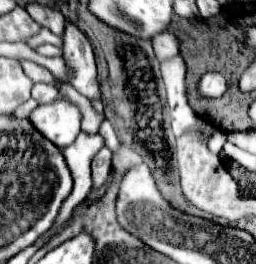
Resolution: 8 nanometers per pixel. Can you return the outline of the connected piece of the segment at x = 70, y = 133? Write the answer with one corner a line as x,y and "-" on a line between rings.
63,96
51,104
37,106
29,114
29,120
59,148
73,144
81,132
81,110

